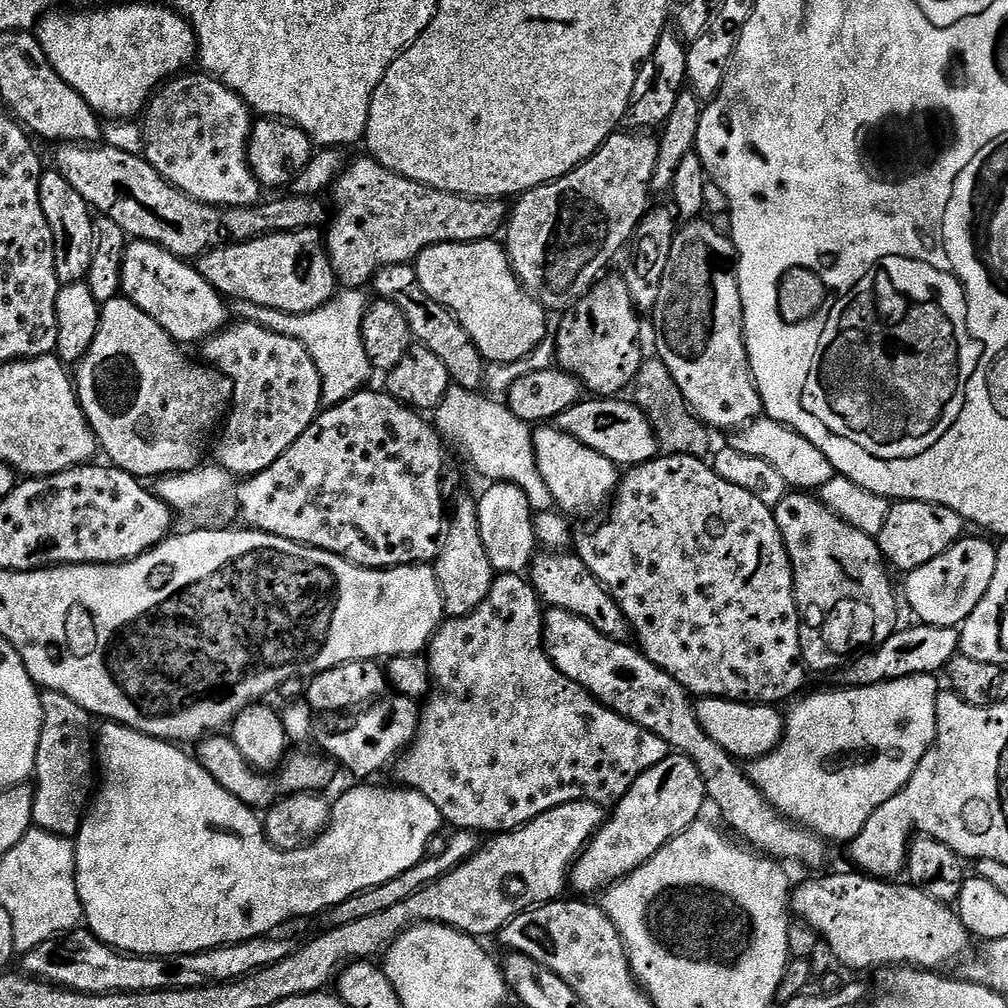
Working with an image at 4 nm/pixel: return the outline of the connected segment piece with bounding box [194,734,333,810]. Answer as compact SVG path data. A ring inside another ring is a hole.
M227 735L205 736L195 745L195 748L194 755L206 770L206 774L210 774L210 778L214 778L214 782L218 782L218 786L222 786L222 790L230 790L230 794L234 794L234 798L238 798L253 810L267 809L277 800L289 794L298 792L323 793L325 791L323 788L332 780L333 765L323 755L317 754L315 751L313 751L314 753L304 752L308 750L289 751L280 761L278 771L272 774L277 774L277 776L272 776L245 762L238 746L234 746L234 742Z

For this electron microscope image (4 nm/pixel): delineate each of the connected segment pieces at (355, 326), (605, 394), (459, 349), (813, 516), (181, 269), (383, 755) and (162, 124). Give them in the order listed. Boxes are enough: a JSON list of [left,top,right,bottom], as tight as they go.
[[286,288,374,405],[554,275,642,398],[370,264,486,392],[774,491,898,673],[120,240,230,346],[312,694,421,782],[142,74,262,208]]

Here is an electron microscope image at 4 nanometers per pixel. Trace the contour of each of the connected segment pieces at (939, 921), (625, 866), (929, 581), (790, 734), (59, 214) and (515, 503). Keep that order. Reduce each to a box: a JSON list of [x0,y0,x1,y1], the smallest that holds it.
[[790,871,970,970],[570,754,706,898],[903,535,997,628],[747,675,942,842],[40,170,94,285],[476,483,538,576]]

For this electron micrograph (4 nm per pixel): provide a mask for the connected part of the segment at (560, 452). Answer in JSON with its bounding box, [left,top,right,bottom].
[532,426,622,513]

